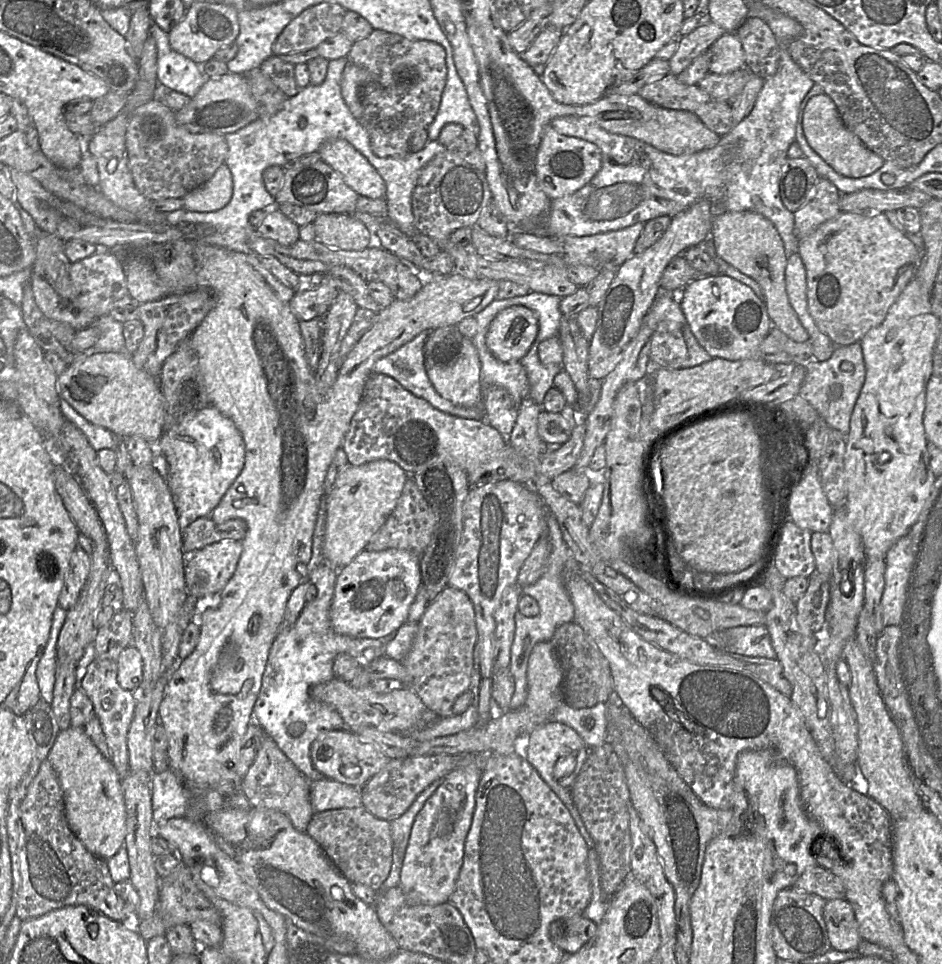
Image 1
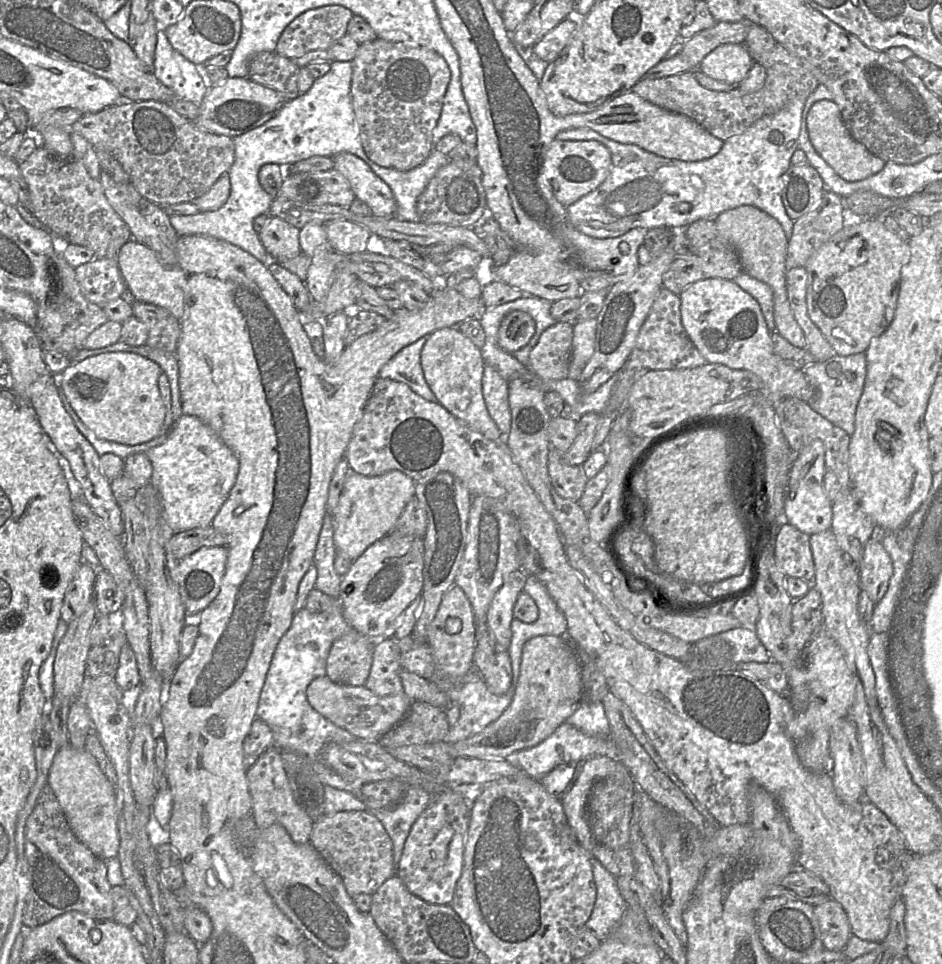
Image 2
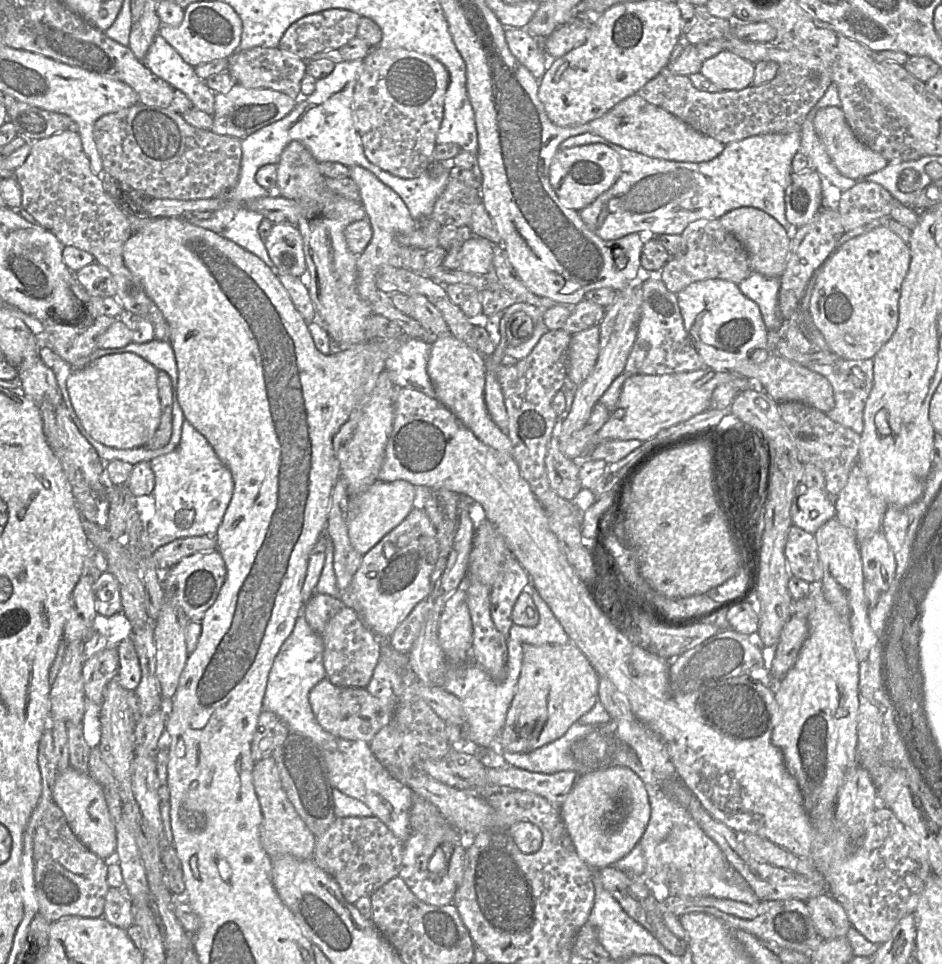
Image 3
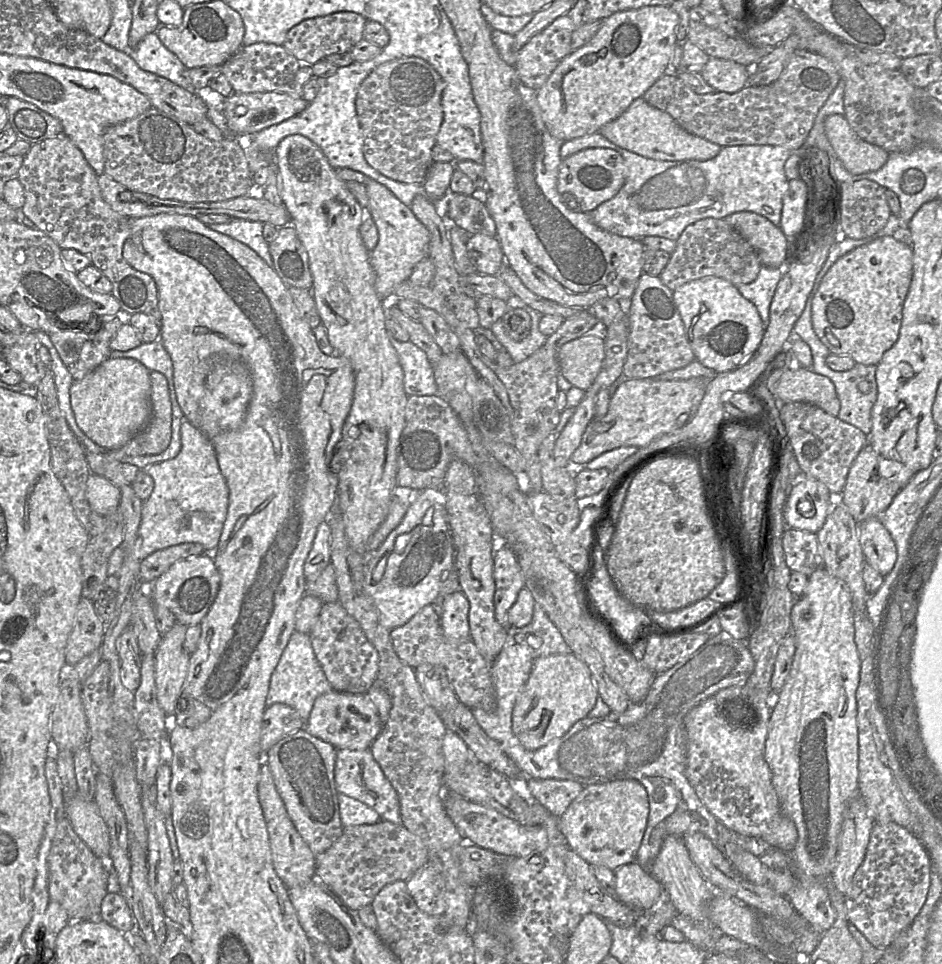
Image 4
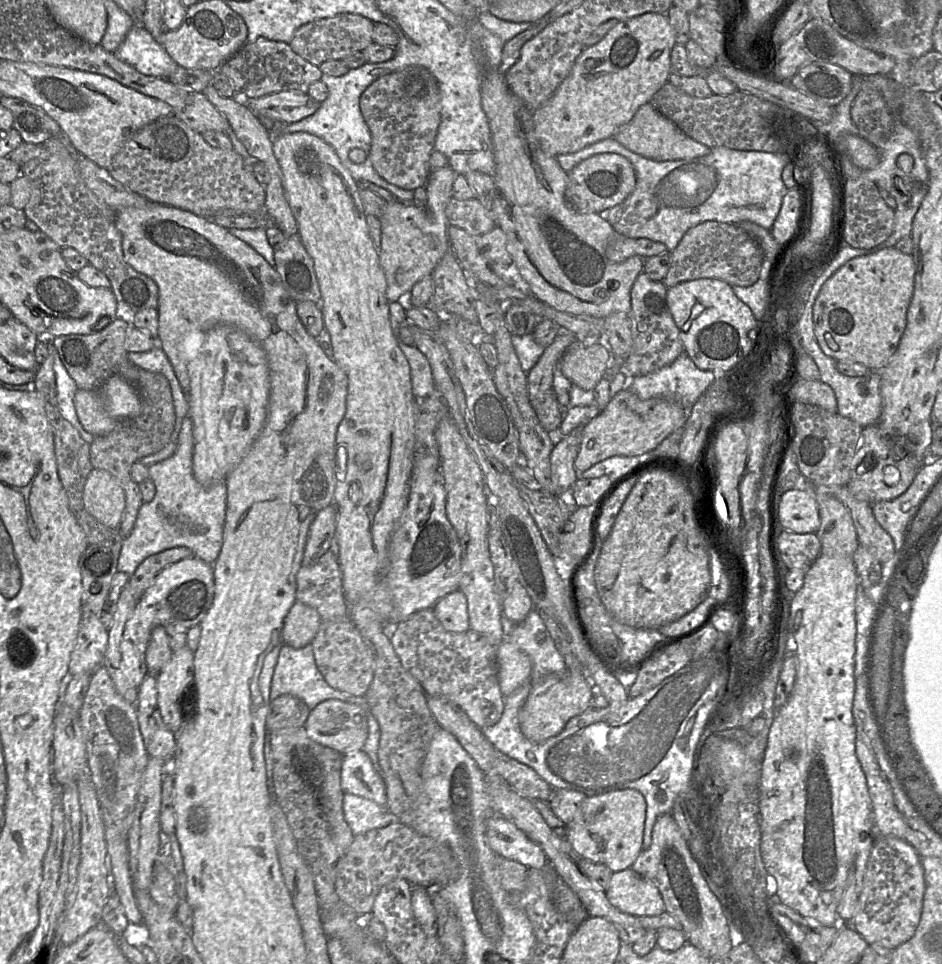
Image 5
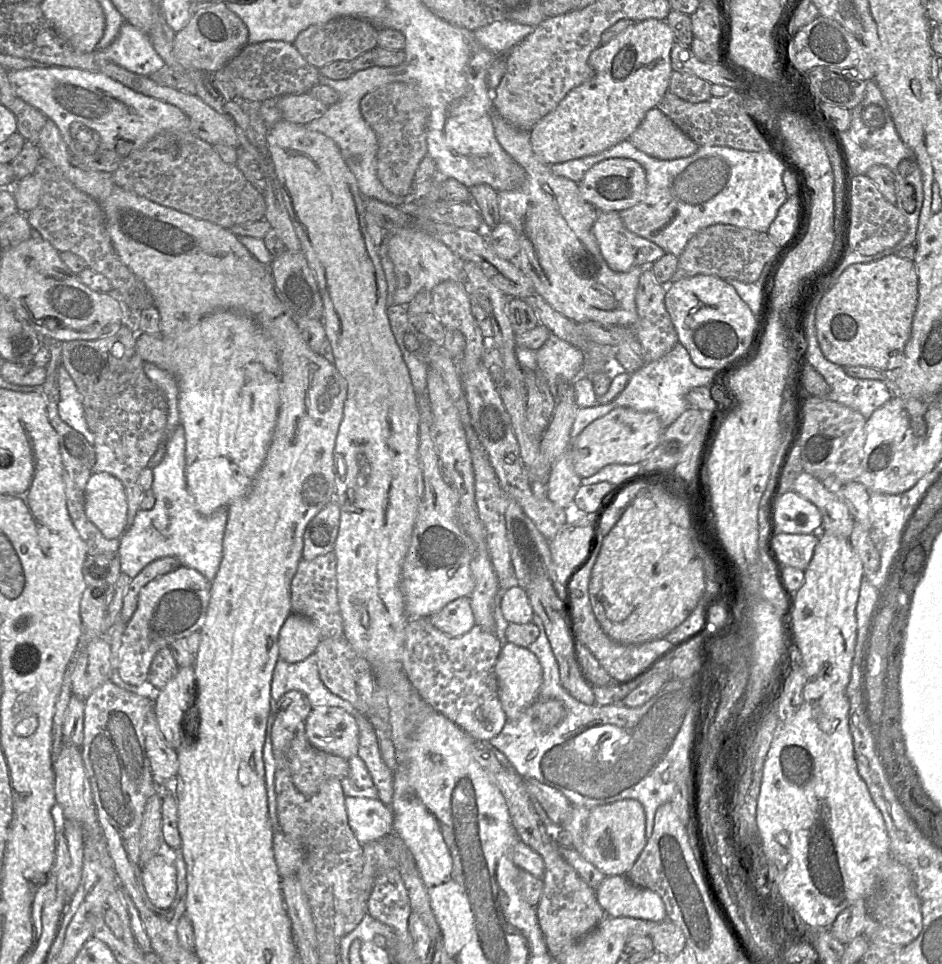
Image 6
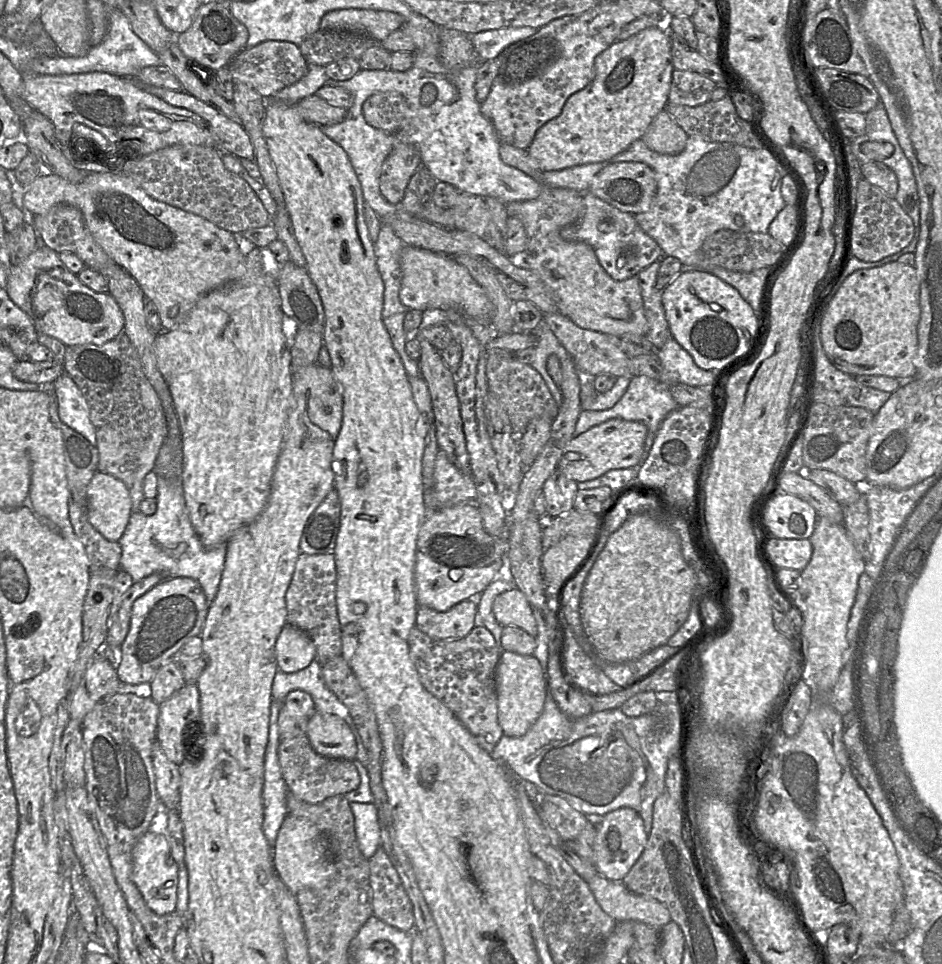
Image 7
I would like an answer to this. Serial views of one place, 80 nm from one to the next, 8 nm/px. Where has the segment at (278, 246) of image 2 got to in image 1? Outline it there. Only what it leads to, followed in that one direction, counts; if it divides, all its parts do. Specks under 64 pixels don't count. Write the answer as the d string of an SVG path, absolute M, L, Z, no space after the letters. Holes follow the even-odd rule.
M277 204L271 209L263 210L266 216L256 230L259 235L284 246L292 245L299 240L299 227L278 209Z

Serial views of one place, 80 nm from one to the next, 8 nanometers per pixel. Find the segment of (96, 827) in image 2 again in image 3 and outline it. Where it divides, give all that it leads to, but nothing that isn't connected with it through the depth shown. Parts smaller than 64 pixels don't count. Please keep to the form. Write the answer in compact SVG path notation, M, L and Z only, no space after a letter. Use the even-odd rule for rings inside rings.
M73 767L58 772L53 788L53 800L63 812L77 838L94 854L105 861L116 856L116 828L110 816L102 787L91 775L80 773Z

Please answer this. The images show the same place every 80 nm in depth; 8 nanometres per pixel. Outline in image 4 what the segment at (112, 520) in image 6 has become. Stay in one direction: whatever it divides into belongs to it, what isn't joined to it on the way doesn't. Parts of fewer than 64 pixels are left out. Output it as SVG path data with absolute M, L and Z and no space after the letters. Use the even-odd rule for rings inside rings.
M90 473L86 499L94 512L109 517L118 511L121 501L120 487L101 475Z

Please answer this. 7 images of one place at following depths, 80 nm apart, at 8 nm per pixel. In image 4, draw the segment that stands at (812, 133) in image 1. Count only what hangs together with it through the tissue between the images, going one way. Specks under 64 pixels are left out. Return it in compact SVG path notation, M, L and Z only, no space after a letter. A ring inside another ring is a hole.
M832 114L824 121L824 130L843 167L858 175L879 170L888 159L888 152L861 139L844 115Z

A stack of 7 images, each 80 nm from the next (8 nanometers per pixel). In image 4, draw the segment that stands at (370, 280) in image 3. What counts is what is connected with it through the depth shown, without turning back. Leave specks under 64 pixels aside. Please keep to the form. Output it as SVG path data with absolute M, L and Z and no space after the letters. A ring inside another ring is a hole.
M369 177L364 184L369 198L366 214L370 215L378 230L378 242L370 251L370 264L375 272L375 290L381 300L388 297L394 290L411 276L415 266L429 256L430 233L428 229L415 216L410 206L401 202L386 186Z

